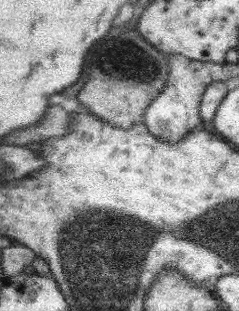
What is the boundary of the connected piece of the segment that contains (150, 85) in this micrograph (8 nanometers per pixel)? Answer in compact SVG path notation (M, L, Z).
M170 66L161 68L159 76L157 76L153 82L135 82L135 80L117 82L117 80L111 80L111 76L107 76L101 68L93 68L91 80L84 85L85 88L81 88L79 96L76 96L76 98L82 109L91 112L109 124L129 130L134 124L143 122L149 105L151 105L153 100L157 99L157 96L161 95L163 89L167 87L169 70Z

